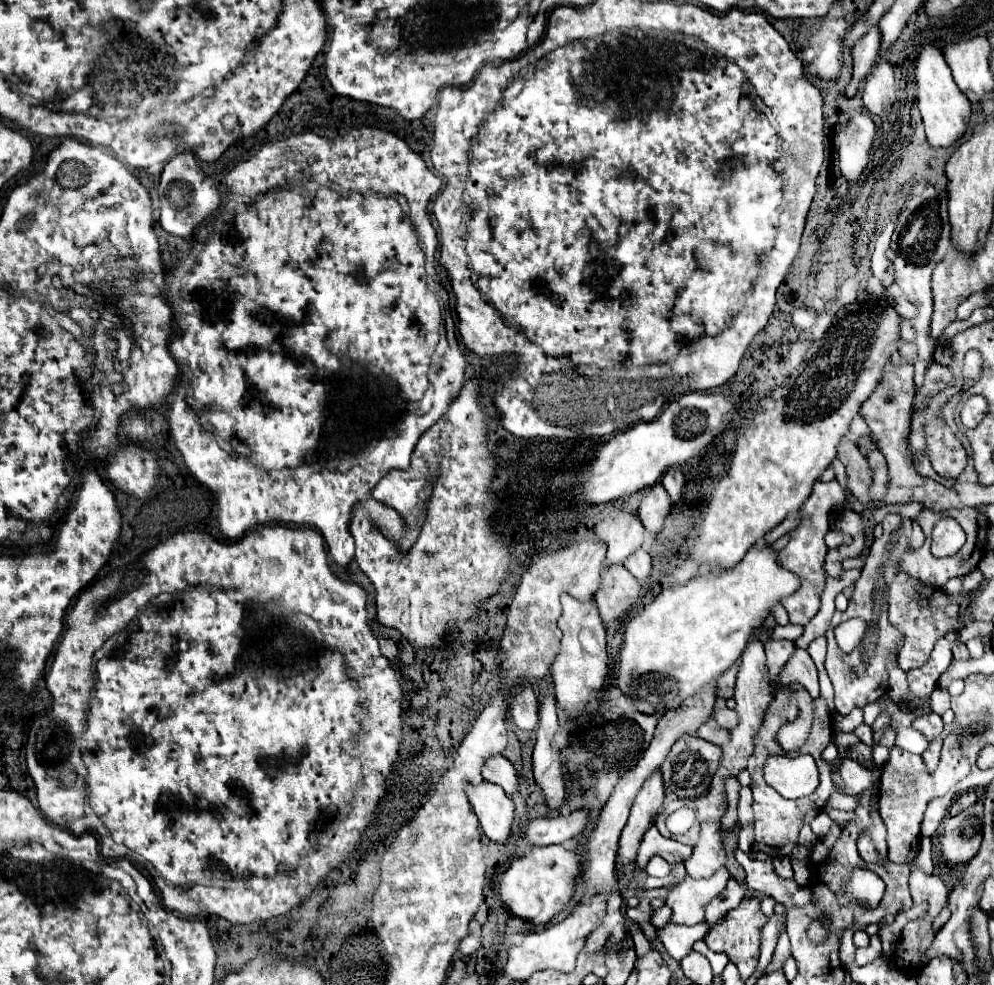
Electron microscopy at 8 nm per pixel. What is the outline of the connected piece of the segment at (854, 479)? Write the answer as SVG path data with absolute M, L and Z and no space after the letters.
M844 440L838 446L838 458L846 466L846 476L848 476L848 486L850 492L866 506L866 508L876 508L878 502L874 502L868 494L872 486L872 472L868 466L868 460L858 452L858 446L854 442Z

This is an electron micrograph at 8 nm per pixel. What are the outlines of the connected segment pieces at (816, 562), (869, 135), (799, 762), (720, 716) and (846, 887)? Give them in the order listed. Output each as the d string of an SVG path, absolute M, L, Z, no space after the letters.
M836 480L826 482L826 484L824 482L816 482L810 498L802 506L804 516L802 516L800 526L790 532L788 546L778 552L780 566L784 566L786 570L798 574L800 580L802 580L800 590L794 596L788 596L788 598L782 600L782 606L786 608L786 612L790 616L790 622L794 622L794 624L806 626L806 622L810 618L814 618L818 608L820 608L820 596L822 596L822 588L824 588L824 582L826 582L826 576L824 576L824 556L826 556L826 550L828 550L826 544L824 544L824 536L828 532L830 514L834 514L834 510L838 506L842 506L844 502L846 502L846 492L842 490L842 486Z
M864 108L862 112L854 112L834 138L840 156L840 174L850 184L856 184L864 168L868 166L874 132L876 128L870 118L870 112Z
M808 754L798 756L772 756L764 768L766 782L784 798L802 798L816 790L818 770Z
M724 708L724 710L720 710L720 712L714 714L714 720L716 720L722 728L732 730L732 728L736 728L736 724L738 724L738 714L736 714L734 710Z
M856 868L848 874L848 880L842 882L842 890L844 894L862 900L866 908L876 908L884 896L884 882L874 872Z

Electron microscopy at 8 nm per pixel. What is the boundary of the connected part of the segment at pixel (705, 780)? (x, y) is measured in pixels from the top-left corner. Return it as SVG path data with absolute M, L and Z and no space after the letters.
M682 736L662 764L662 778L668 782L668 788L678 798L698 798L710 786L710 780L718 770L720 758L722 758L722 750L716 744L696 736Z

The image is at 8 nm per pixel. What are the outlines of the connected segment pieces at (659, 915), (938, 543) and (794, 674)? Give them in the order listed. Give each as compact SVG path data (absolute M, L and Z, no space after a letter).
M666 905L653 911L652 916L650 916L650 922L656 928L664 928L666 922L670 920L672 911Z
M942 518L932 532L932 556L944 558L956 554L966 542L966 534L954 518Z
M796 650L794 656L790 656L786 666L778 674L778 682L780 684L800 682L804 688L808 688L812 698L820 696L818 672L816 672L816 666L814 666L814 662L812 662L812 658L810 658L810 654L806 650Z

